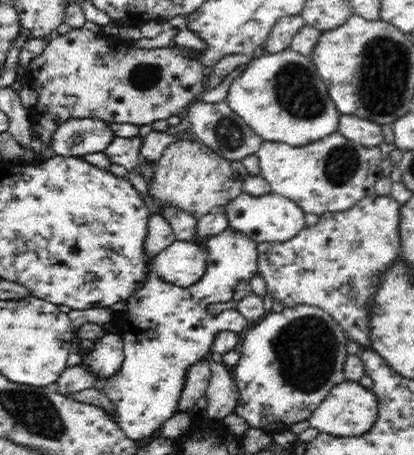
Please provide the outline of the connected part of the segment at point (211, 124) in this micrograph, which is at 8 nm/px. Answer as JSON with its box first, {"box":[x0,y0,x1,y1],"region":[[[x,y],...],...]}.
{"box":[186,101,264,161],"region":[[[202,101],[195,102],[189,110],[186,120],[191,123],[191,130],[196,134],[197,140],[208,146],[215,154],[230,161],[241,161],[246,156],[256,154],[264,141],[251,130],[251,127],[243,121],[243,118],[240,118],[231,110],[226,101],[216,104]]]}

